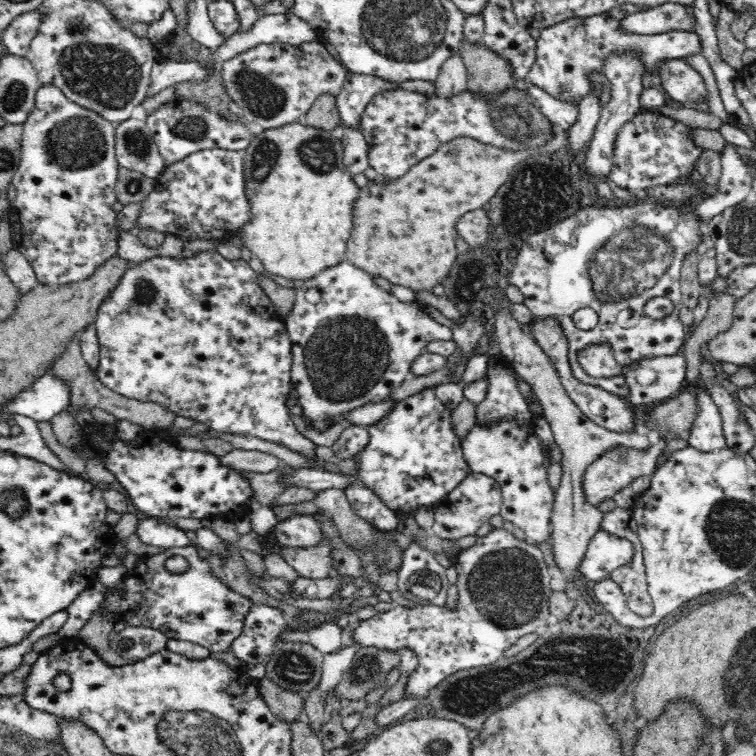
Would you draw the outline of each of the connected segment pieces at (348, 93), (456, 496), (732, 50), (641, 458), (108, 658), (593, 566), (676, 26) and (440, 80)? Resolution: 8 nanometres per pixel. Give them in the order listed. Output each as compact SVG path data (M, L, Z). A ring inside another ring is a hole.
M348 73L337 94L337 107L341 123L345 128L360 130L361 116L368 102L384 91L398 89L398 83L372 75Z
M470 472L459 486L431 507L433 524L430 530L444 540L456 541L466 536L474 536L491 516L500 515L501 504L499 483L488 476Z
M722 6L715 30L721 59L738 72L745 67L741 57L748 45L747 42L736 40L732 35L730 26L736 16L728 6Z
M658 436L652 437L650 446L646 450L636 450L621 444L608 448L604 454L592 462L592 465L584 474L582 489L584 489L586 501L597 508L600 503L612 499L618 490L631 485L637 478L654 475L657 468L657 458L668 449L670 447L665 442L665 439L661 439Z
M94 617L90 619L77 635L77 639L82 640L90 648L93 648L110 666L124 666L130 663L125 658L122 658L108 644L109 634L113 631L114 619Z
M598 530L590 540L578 569L586 580L597 583L608 578L612 571L629 569L634 553L628 540Z
M674 3L628 14L620 21L624 33L642 35L665 34L672 30L695 32L696 26L695 16L690 16L684 6Z
M459 55L452 56L435 78L435 91L440 97L451 97L468 89L467 69Z

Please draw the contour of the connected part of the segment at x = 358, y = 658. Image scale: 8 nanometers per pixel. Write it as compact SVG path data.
M359 647L352 666L335 686L336 696L344 699L362 699L386 680L392 668L401 664L398 652L376 647Z

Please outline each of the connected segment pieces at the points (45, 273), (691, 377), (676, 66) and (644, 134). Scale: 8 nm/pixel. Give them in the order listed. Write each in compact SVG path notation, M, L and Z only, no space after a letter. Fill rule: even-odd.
M46 83L41 85L35 96L36 102L32 112L28 115L27 122L23 125L23 138L20 151L20 162L16 172L13 174L11 183L16 188L16 197L10 204L8 211L9 223L11 224L11 235L14 248L18 249L28 259L39 284L50 284L54 287L68 282L80 282L92 277L96 270L105 264L110 256L117 254L119 243L119 231L116 221L116 213L112 204L117 201L115 184L118 180L118 168L120 166L115 153L115 128L116 124L110 123L97 112L90 111L72 100L68 99L56 86Z
M718 274L706 287L714 289L717 294L709 300L707 315L685 339L680 351L686 357L685 379L691 382L695 382L700 376L700 360L697 359L700 346L732 326L734 304L738 301L729 293L726 279L720 278Z
M683 59L664 61L658 71L660 80L669 101L695 106L699 99L706 96L704 78Z
M640 111L632 120L628 120L628 124L616 136L612 166L606 180L632 192L672 184L690 176L702 149L692 140L691 128L686 124L664 117L662 113Z

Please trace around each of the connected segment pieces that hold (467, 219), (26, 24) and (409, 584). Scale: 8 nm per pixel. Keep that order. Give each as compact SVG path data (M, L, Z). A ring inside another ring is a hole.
M482 209L470 210L456 222L458 236L462 237L471 248L480 248L490 244L490 217Z
M40 9L20 14L20 17L11 21L2 38L2 44L6 45L10 55L24 58L28 54L30 43L37 36L42 22L43 14Z
M415 543L403 552L403 562L397 572L397 590L412 605L421 606L428 599L429 606L446 607L448 582L446 568L434 558L434 552Z

